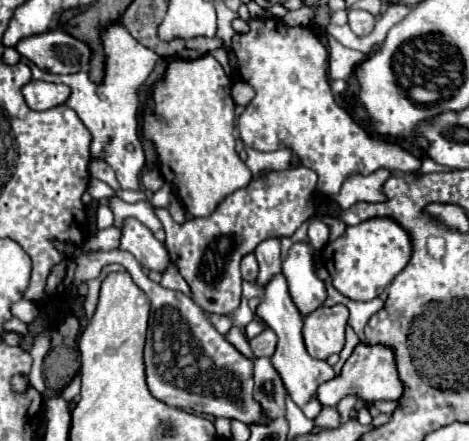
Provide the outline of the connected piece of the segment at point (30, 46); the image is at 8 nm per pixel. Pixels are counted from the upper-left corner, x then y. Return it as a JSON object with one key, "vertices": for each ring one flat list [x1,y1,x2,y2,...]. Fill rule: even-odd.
{"vertices":[[60,28,24,38,16,50,46,72,76,74,90,70,92,52,88,44]]}

